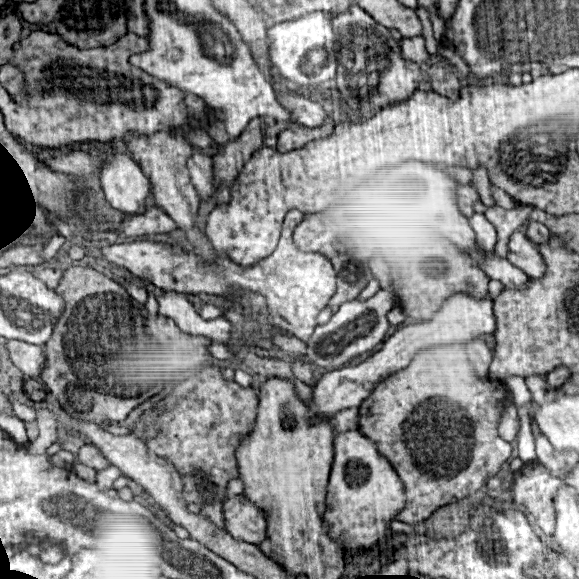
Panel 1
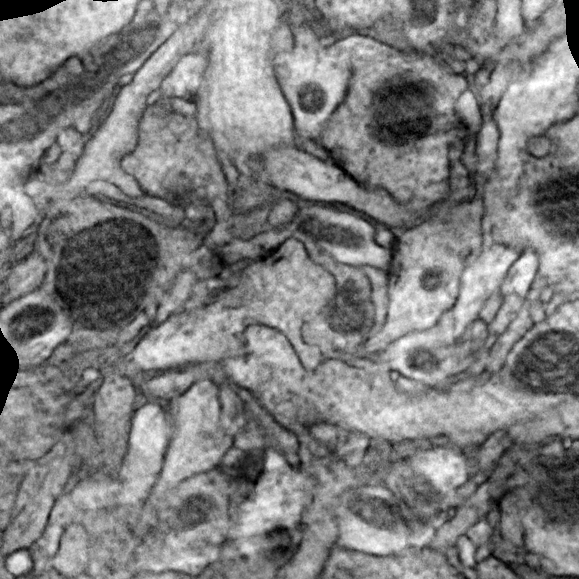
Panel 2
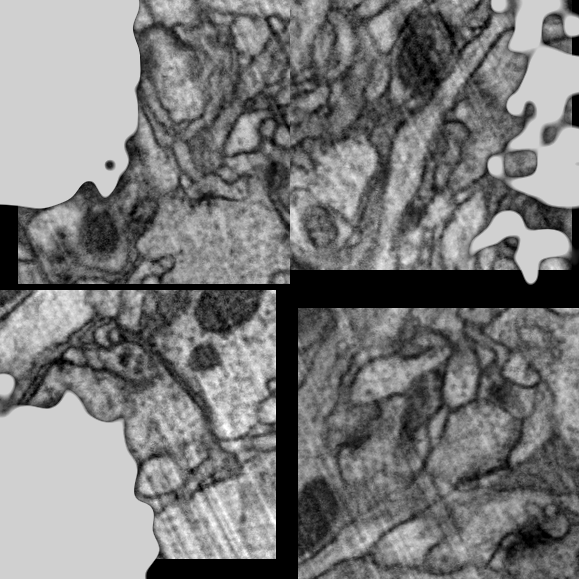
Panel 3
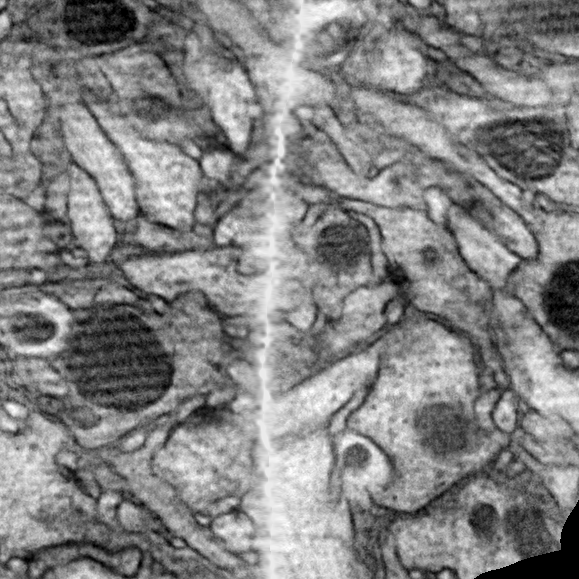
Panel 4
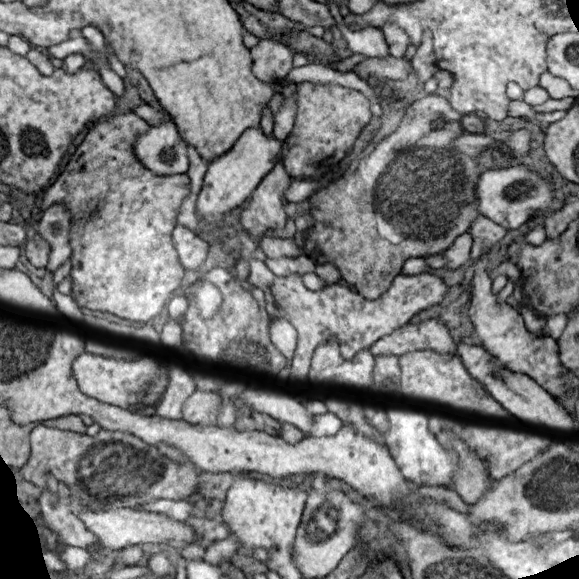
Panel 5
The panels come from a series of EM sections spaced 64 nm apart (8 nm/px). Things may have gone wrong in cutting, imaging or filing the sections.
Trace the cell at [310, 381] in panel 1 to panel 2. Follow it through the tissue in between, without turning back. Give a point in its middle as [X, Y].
[282, 212]

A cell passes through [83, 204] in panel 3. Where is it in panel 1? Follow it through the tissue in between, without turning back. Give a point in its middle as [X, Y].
[17, 307]

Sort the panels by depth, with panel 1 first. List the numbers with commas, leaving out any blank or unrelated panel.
1, 2, 4, 5, 3

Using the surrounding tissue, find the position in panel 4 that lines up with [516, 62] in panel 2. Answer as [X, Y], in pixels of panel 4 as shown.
[564, 448]

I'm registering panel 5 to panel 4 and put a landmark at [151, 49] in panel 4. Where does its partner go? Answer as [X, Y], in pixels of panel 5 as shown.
[503, 469]

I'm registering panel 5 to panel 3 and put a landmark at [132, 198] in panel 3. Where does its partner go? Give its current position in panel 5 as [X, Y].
[456, 137]

